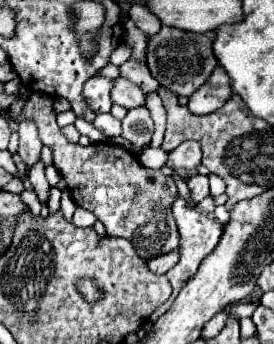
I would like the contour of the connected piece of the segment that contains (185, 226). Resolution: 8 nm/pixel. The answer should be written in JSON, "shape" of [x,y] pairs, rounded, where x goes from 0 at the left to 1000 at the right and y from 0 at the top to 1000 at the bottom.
{"shape":[[[646,573],[639,596],[631,596],[631,625],[639,625],[639,637],[646,637],[646,660],[653,660],[653,683],[661,683],[661,712],[653,712],[653,724],[661,724],[661,753],[653,753],[653,765],[646,765],[631,782],[609,788],[617,823],[631,828],[631,858],[617,863],[617,875],[609,875],[602,887],[573,892],[573,898],[551,910],[551,922],[544,922],[551,939],[566,939],[573,922],[588,922],[588,916],[624,892],[624,881],[631,881],[631,869],[646,863],[646,852],[661,846],[661,834],[719,794],[734,759],[792,718],[792,706],[799,706],[799,695],[807,695],[807,683],[814,683],[814,654],[807,654],[799,642],[770,637],[770,631],[748,625],[748,619],[726,619],[719,608],[682,608],[668,573]]]}

